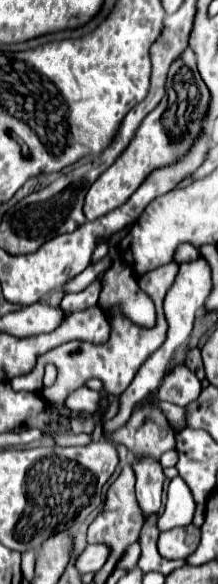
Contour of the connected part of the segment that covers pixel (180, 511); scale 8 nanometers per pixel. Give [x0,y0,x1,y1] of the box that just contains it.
[159,477,195,531]

